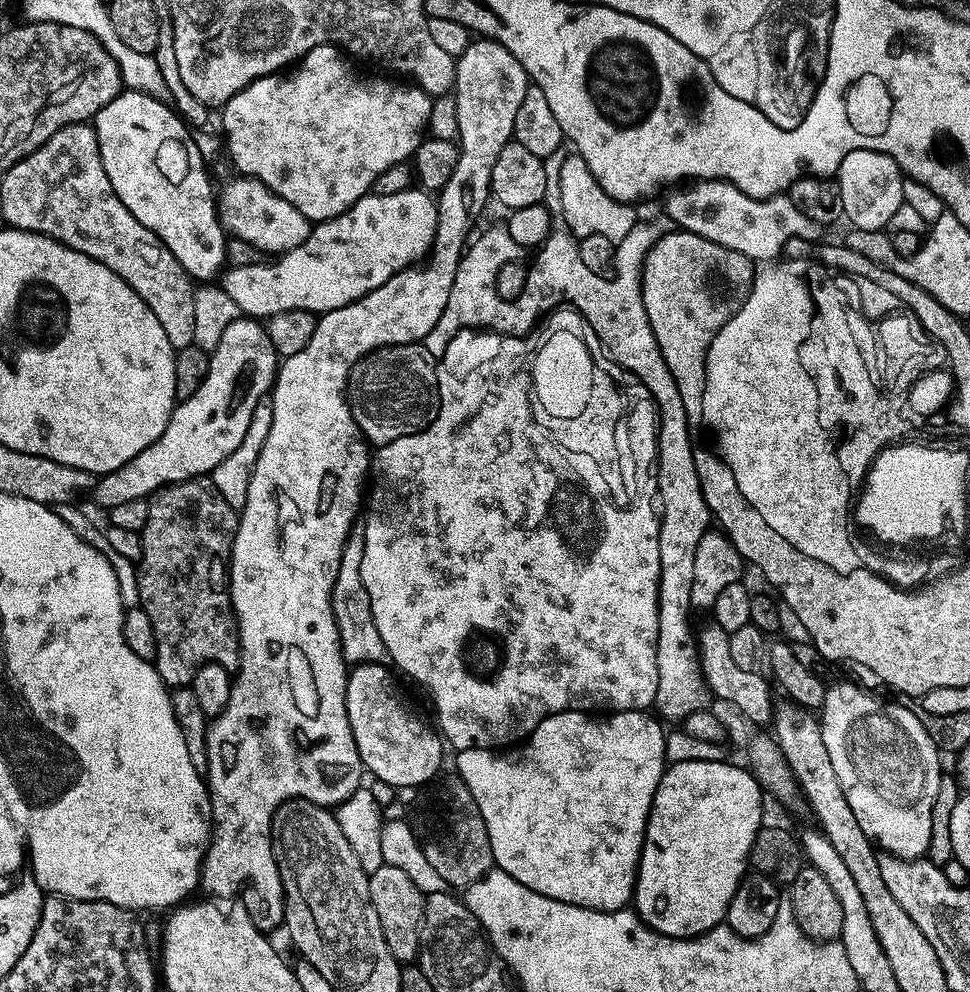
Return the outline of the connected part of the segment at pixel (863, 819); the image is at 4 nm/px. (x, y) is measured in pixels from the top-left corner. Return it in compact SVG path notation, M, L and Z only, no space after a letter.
M836 684L827 689L824 704L818 709L818 719L822 730L822 742L826 742L826 754L830 754L830 762L834 765L834 774L838 774L838 782L844 791L846 802L850 802L850 810L854 810L854 818L858 818L858 826L862 826L862 834L866 834L869 840L881 853L895 856L897 860L919 860L927 853L930 846L931 811L939 798L942 789L940 783L940 756L941 749L930 738L926 726L908 708L900 704L883 704L876 696L871 696L864 688L856 684Z

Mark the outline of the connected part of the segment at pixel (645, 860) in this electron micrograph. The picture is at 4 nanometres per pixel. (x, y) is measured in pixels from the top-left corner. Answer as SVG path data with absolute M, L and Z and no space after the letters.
M723 759L716 761L686 761L668 764L662 778L658 782L658 790L652 799L652 809L648 815L648 825L644 831L644 845L640 851L640 869L636 872L636 890L634 893L634 911L648 928L653 928L660 936L669 936L679 940L690 940L693 936L703 936L704 933L725 923L728 907L738 890L741 880L749 871L749 856L755 836L762 827L760 819L764 816L765 793L759 780L752 775L747 767L739 768L736 764L726 764Z

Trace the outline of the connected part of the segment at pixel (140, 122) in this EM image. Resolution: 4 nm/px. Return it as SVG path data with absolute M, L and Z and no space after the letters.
M124 90L109 104L102 106L102 110L94 118L94 127L106 178L110 178L114 194L122 198L122 206L126 206L126 210L130 210L130 214L134 214L134 218L138 218L138 222L146 226L146 230L150 230L164 243L166 250L174 254L176 261L193 281L215 281L225 267L224 255L228 252L229 241L220 224L212 180L204 169L206 158L198 150L195 139L190 138L188 125L165 101L155 100L153 96L141 92Z

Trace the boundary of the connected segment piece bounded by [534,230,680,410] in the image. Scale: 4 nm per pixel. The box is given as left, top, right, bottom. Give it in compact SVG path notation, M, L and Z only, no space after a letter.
M564 230L560 242L554 242L554 254L547 246L546 250L538 251L542 253L542 258L534 258L540 264L538 286L534 286L534 298L540 300L538 309L544 308L544 304L552 304L552 300L572 300L572 304L580 304L580 308L588 312L588 320L596 324L596 331L603 336L616 360L644 376L647 388L661 399L664 409L675 407L680 398L678 386L660 357L658 342L652 337L652 327L640 293L641 265L636 262L617 263L610 278L594 274L582 264L577 237L568 230Z

